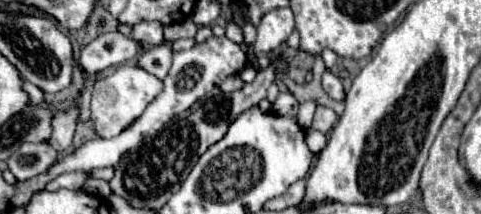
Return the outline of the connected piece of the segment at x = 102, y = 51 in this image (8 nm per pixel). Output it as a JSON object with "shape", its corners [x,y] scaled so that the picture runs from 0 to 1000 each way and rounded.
{"shape":[[[249,150],[208,159],[183,215],[170,224],[166,308],[179,346],[195,346],[220,327],[229,308],[245,308],[270,271],[283,271],[291,243],[291,206],[270,168],[254,168]]]}

